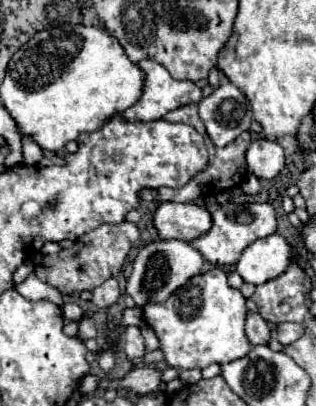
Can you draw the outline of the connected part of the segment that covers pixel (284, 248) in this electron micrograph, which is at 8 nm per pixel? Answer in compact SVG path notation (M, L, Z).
M273 233L251 243L237 261L235 271L241 275L245 283L261 285L281 275L287 269L293 255L295 251L287 245L287 241L281 235Z

